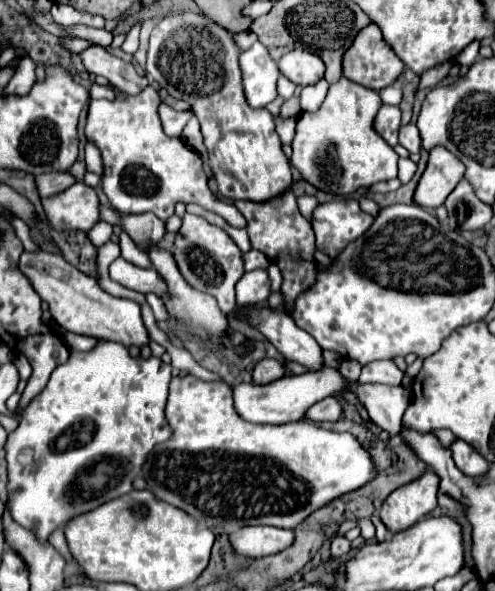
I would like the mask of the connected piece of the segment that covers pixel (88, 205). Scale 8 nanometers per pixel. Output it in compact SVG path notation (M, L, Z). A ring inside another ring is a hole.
M77 182L57 196L43 198L43 208L57 230L83 230L89 232L99 220L99 196L95 188Z

